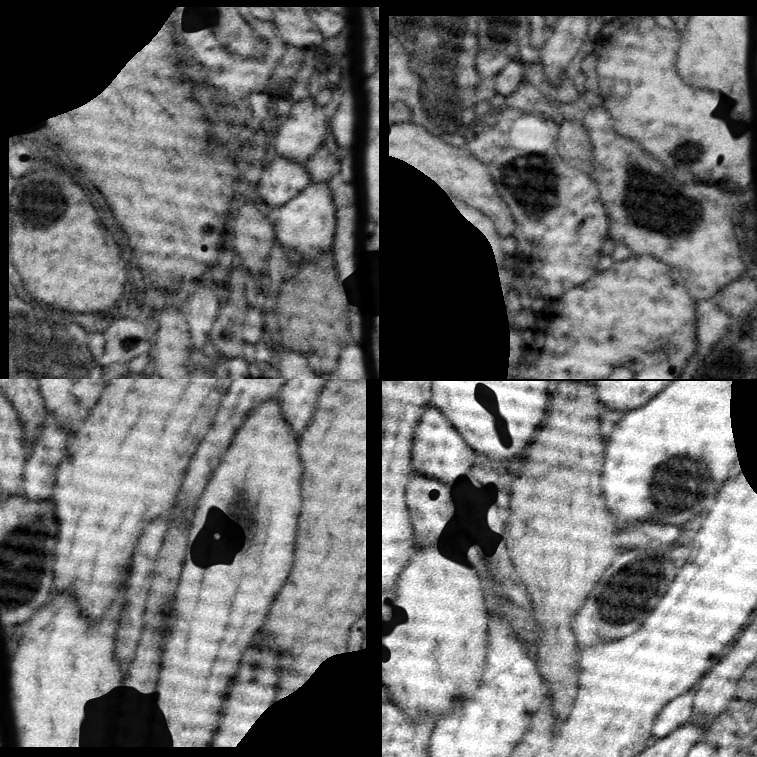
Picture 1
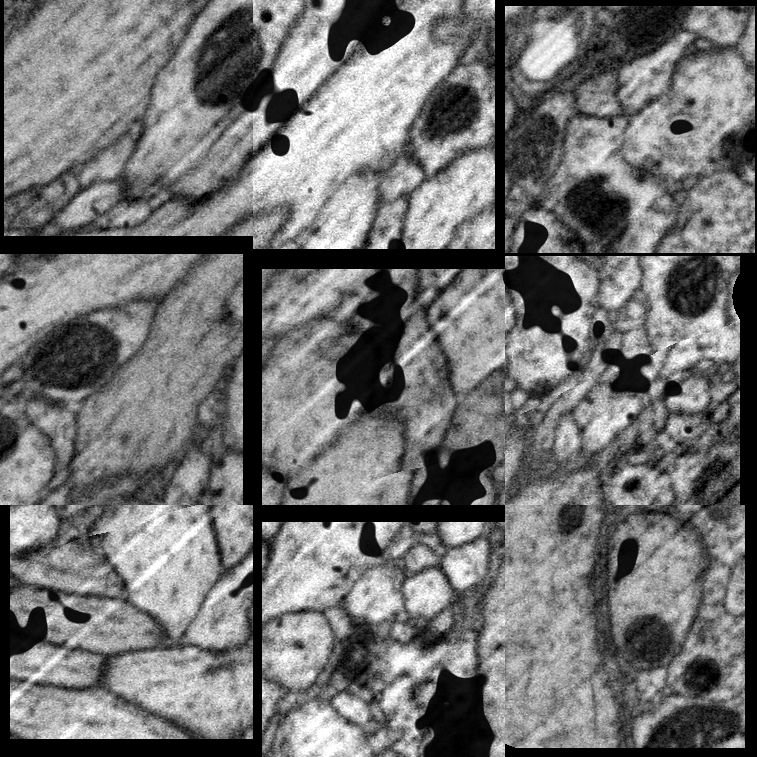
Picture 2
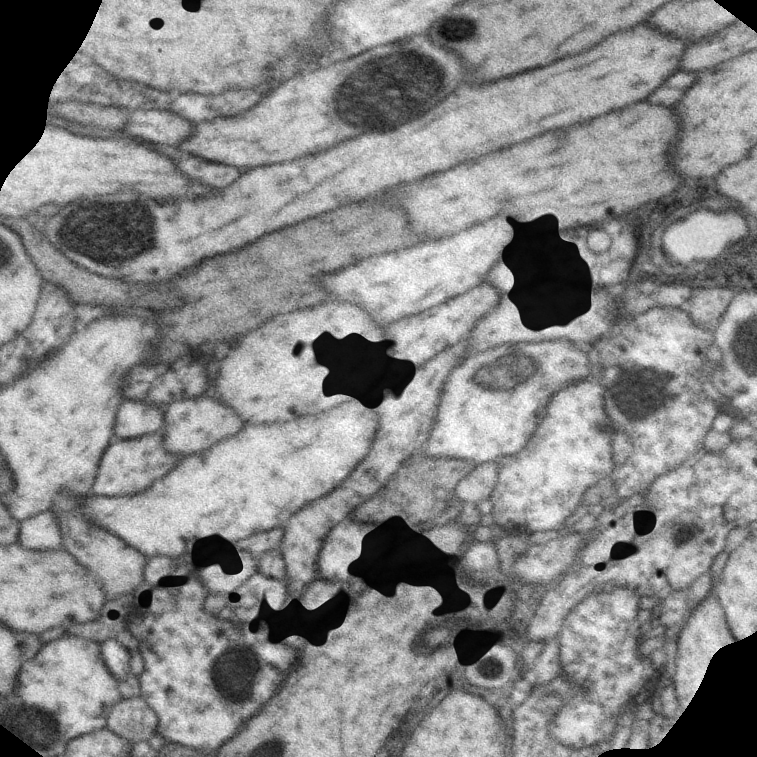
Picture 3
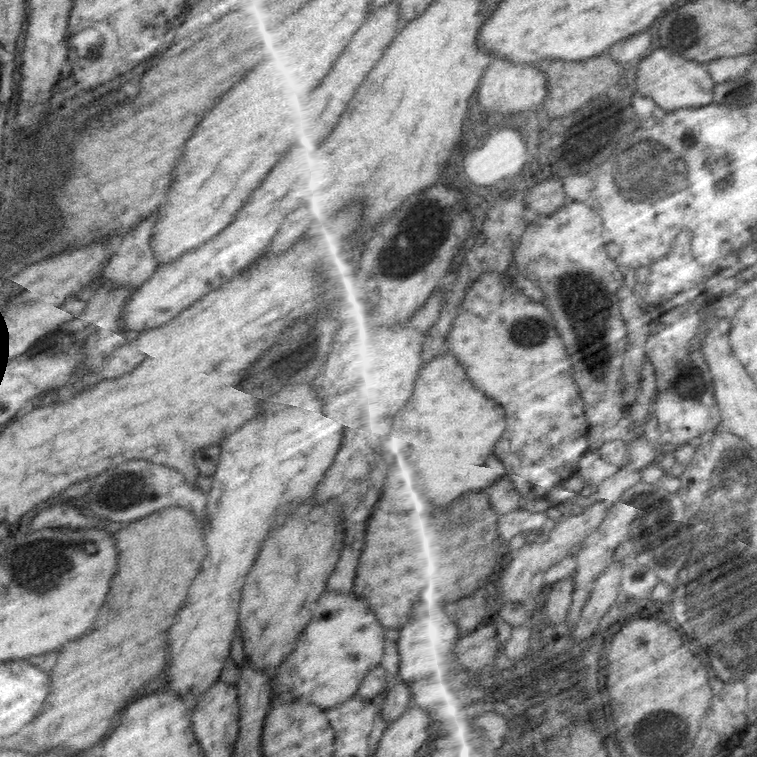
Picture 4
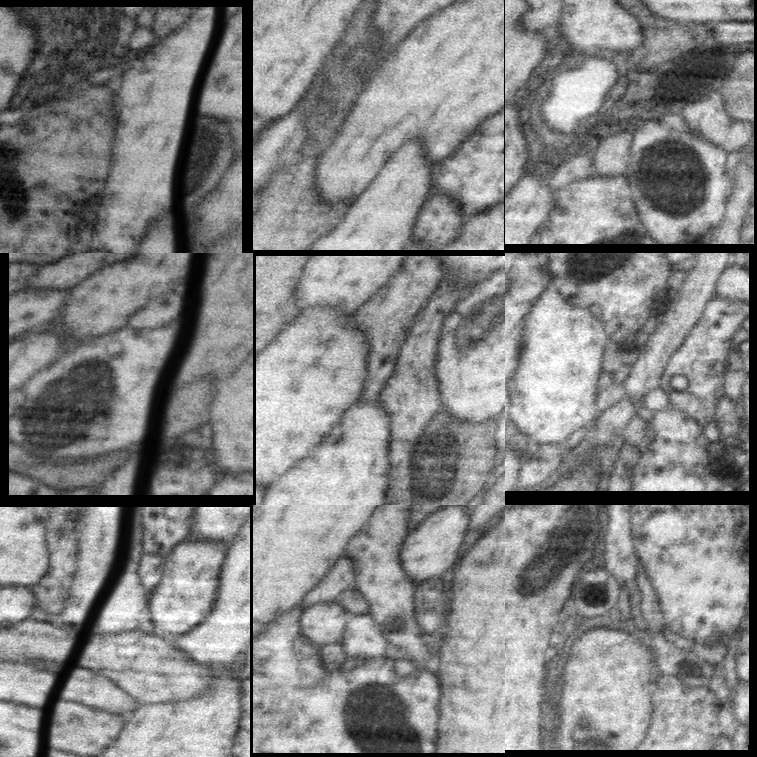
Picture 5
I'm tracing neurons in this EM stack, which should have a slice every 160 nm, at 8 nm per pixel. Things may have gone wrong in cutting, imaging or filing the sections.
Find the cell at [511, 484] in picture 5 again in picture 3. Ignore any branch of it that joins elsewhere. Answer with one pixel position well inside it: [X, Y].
[445, 543]

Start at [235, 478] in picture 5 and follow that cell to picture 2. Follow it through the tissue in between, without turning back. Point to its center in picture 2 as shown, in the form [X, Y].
[236, 479]

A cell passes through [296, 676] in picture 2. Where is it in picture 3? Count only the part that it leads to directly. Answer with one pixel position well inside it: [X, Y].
[119, 567]

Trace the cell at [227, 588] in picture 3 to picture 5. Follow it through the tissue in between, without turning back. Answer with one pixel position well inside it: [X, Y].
[324, 624]

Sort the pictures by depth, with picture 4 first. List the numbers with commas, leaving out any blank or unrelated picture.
4, 1, 2, 3, 5

